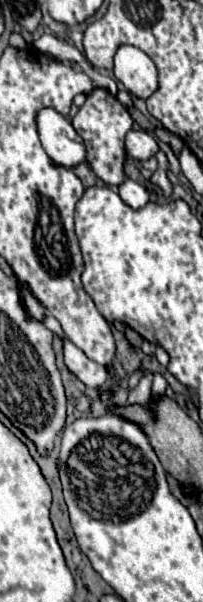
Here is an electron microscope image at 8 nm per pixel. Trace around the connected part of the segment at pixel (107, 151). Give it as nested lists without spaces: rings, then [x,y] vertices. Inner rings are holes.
[[[96,88],[88,94],[84,106],[78,110],[78,114],[72,118],[74,130],[84,138],[86,150],[88,150],[88,164],[96,172],[96,176],[108,184],[108,186],[120,186],[124,182],[124,160],[126,160],[126,148],[124,148],[124,136],[132,128],[134,120],[130,118],[128,110],[102,88]]]

